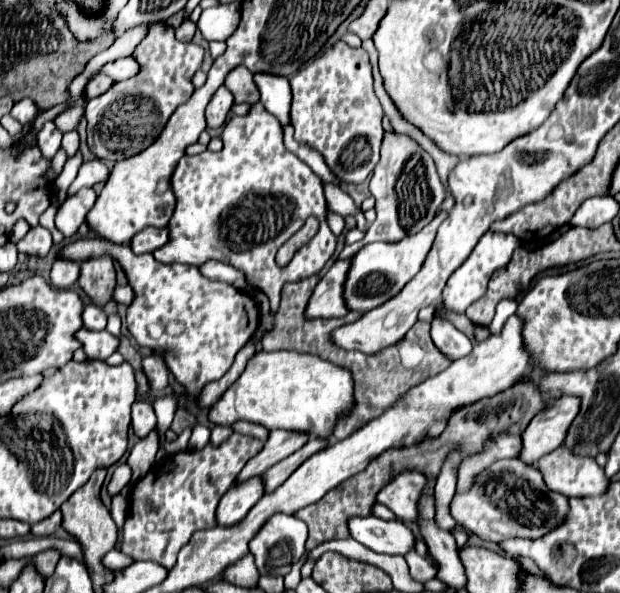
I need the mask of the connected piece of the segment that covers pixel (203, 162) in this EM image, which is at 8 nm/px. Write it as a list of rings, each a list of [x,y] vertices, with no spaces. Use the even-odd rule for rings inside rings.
[[[255,103],[245,117],[231,117],[223,129],[223,151],[219,153],[199,153],[199,155],[185,155],[175,173],[173,173],[173,191],[177,195],[177,207],[173,213],[173,219],[169,221],[171,239],[167,245],[157,249],[153,255],[159,263],[185,263],[201,267],[209,259],[223,261],[235,269],[239,269],[245,275],[247,285],[257,287],[269,297],[271,311],[275,313],[279,307],[279,291],[283,283],[291,281],[287,275],[287,269],[279,269],[275,263],[275,253],[279,247],[295,235],[303,223],[305,217],[315,215],[321,223],[321,269],[335,253],[337,239],[331,233],[327,225],[327,203],[323,197],[323,185],[321,179],[293,153],[289,153],[283,145],[283,127],[273,115],[263,111],[261,103]]]

